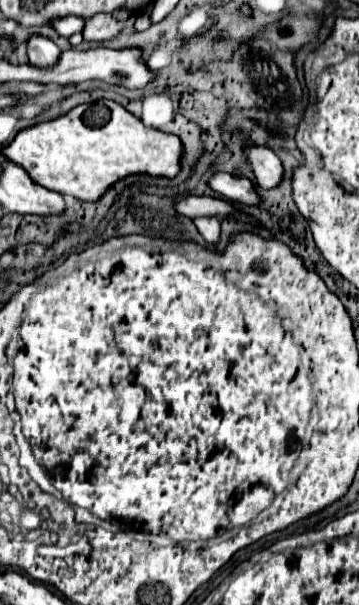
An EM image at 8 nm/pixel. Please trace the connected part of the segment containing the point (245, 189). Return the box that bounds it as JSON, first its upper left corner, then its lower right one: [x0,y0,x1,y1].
[210,173,262,207]

